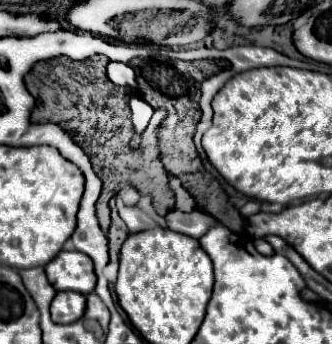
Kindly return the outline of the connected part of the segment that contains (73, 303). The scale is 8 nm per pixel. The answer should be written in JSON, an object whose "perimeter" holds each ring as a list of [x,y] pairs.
{"perimeter":[[[58,292],[52,300],[50,314],[56,324],[76,322],[86,308],[86,296],[78,292]]]}

